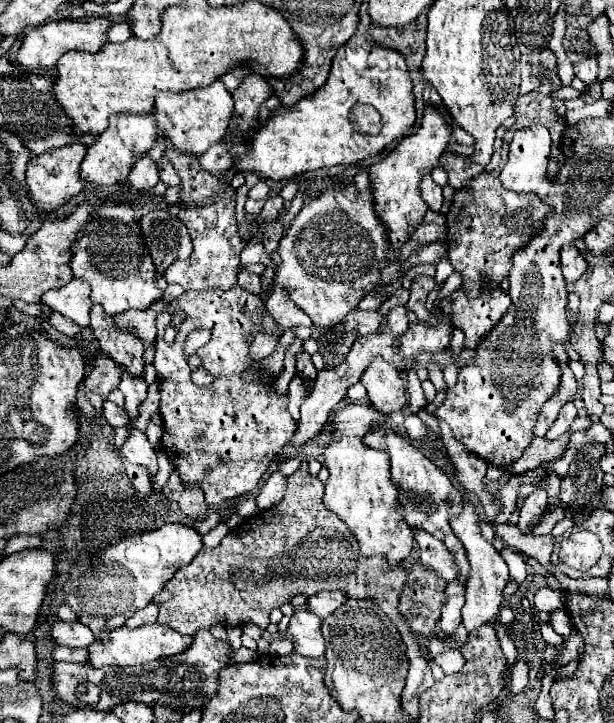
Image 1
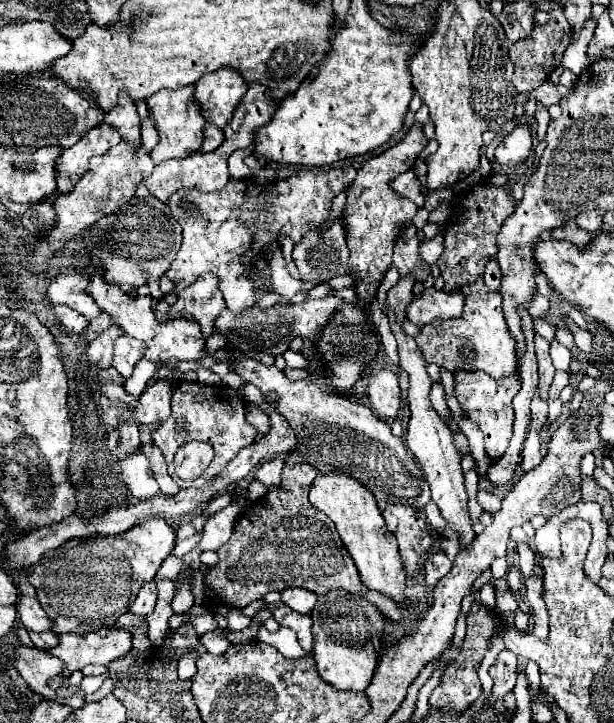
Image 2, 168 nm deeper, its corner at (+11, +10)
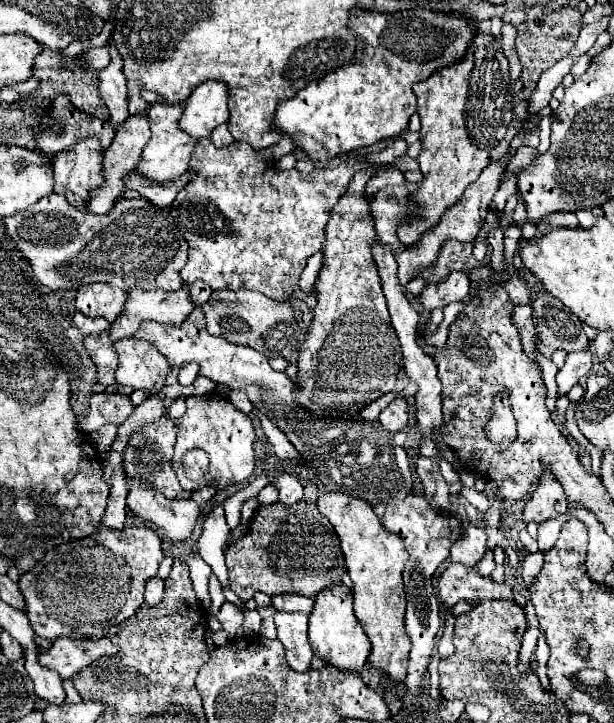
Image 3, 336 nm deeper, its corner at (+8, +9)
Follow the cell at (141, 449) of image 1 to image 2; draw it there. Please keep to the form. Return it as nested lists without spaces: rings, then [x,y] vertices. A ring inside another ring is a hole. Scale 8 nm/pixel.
[[[140,448],[132,450],[126,458],[120,460],[120,474],[138,500],[146,500],[158,494],[158,482],[150,470],[148,458]]]

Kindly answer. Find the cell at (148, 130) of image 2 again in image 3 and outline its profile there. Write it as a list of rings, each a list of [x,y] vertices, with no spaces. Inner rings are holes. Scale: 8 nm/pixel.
[[[127,81],[127,89],[129,89],[129,113],[135,115],[139,111],[143,111],[143,99],[141,99],[141,87],[139,83],[131,83]]]

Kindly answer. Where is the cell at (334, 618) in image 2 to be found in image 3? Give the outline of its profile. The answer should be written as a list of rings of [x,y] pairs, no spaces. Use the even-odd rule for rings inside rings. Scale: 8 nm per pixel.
[[[331,585],[319,591],[319,595],[315,597],[315,607],[309,615],[309,641],[315,647],[315,655],[325,659],[333,667],[357,671],[367,663],[371,641],[353,613],[353,593],[347,585]]]

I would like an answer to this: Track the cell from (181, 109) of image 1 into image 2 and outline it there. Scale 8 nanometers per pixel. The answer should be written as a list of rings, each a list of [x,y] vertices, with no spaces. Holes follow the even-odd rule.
[[[180,86],[180,90],[158,90],[150,98],[146,98],[148,114],[158,130],[160,142],[150,152],[154,164],[160,164],[170,158],[186,158],[188,154],[196,152],[204,140],[204,116],[200,112],[200,104],[194,98],[194,86]]]

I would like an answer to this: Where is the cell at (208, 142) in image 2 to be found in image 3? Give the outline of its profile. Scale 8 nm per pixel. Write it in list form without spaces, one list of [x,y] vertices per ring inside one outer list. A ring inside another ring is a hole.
[[[219,125],[219,127],[211,133],[211,141],[213,141],[215,147],[227,147],[227,145],[231,145],[235,139],[231,137],[227,125]]]

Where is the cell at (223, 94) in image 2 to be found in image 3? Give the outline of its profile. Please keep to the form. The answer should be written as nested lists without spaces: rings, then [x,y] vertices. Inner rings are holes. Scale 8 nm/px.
[[[205,81],[191,93],[187,103],[183,105],[179,127],[193,139],[203,139],[209,137],[215,127],[227,121],[227,85],[221,81]]]

